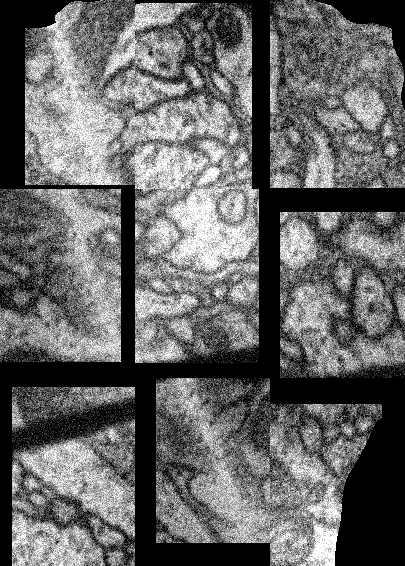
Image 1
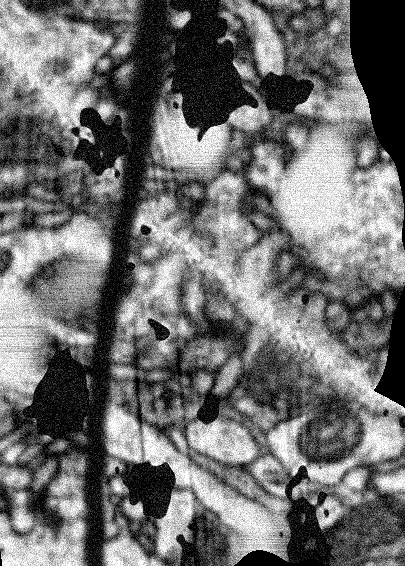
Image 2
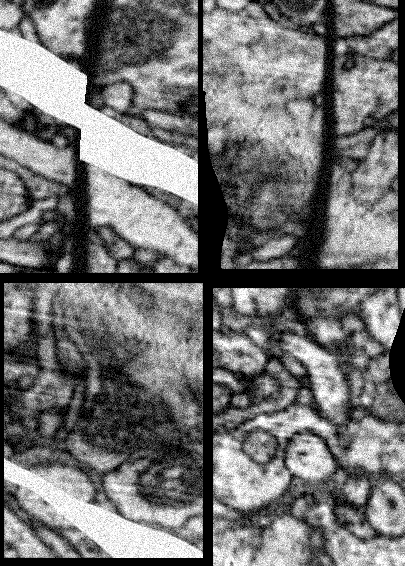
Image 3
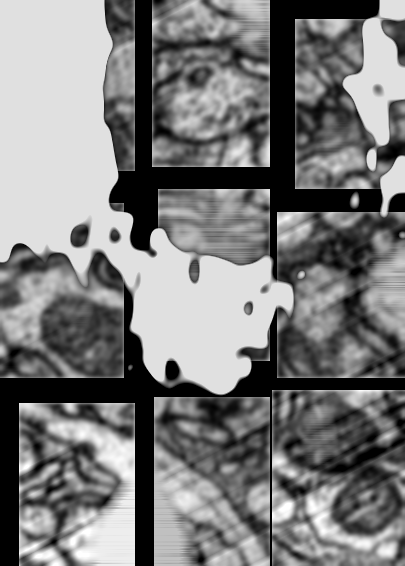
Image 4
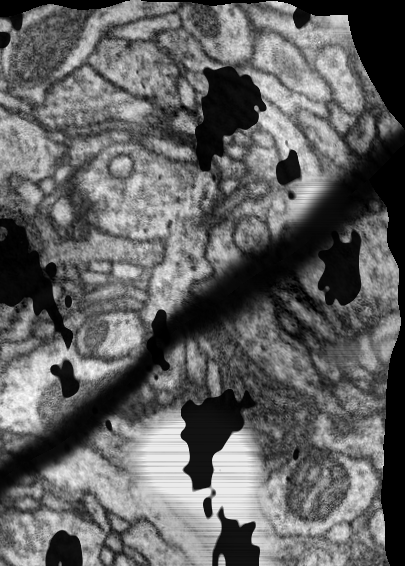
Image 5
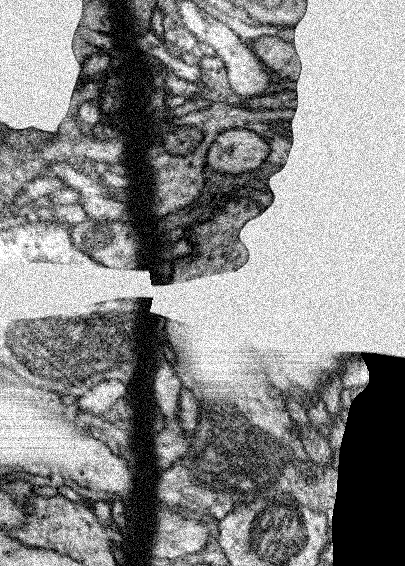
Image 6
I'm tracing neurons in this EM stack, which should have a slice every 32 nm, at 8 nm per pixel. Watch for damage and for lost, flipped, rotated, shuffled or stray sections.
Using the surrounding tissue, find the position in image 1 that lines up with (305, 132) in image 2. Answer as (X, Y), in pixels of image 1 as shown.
(350, 279)

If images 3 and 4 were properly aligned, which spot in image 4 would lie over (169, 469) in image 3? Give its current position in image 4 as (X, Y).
(365, 493)

